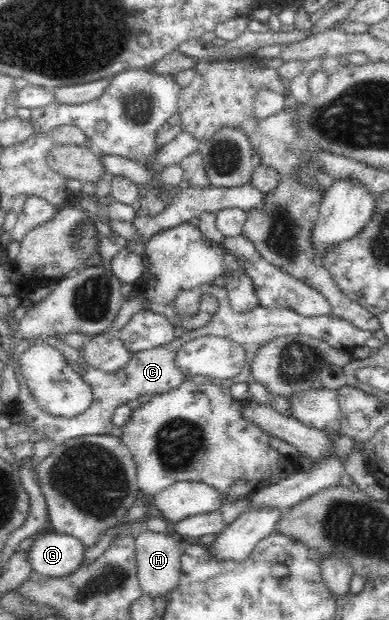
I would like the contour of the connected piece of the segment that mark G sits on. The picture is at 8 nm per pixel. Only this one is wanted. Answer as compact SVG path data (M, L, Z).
M49 529L32 537L22 547L26 550L26 559L33 573L46 578L62 577L75 572L84 559L86 548L80 540Z

